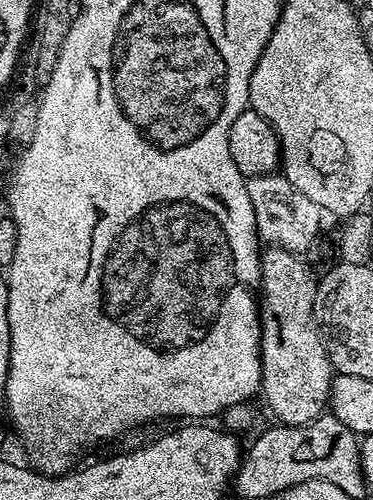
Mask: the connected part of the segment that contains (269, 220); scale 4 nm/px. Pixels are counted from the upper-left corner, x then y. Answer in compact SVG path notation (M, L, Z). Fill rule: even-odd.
M281 172L258 174L255 178L247 178L249 204L253 204L255 226L259 237L268 247L288 250L296 255L306 255L306 250L315 242L319 229L323 226L325 211L318 206L305 192L293 188L289 180Z

